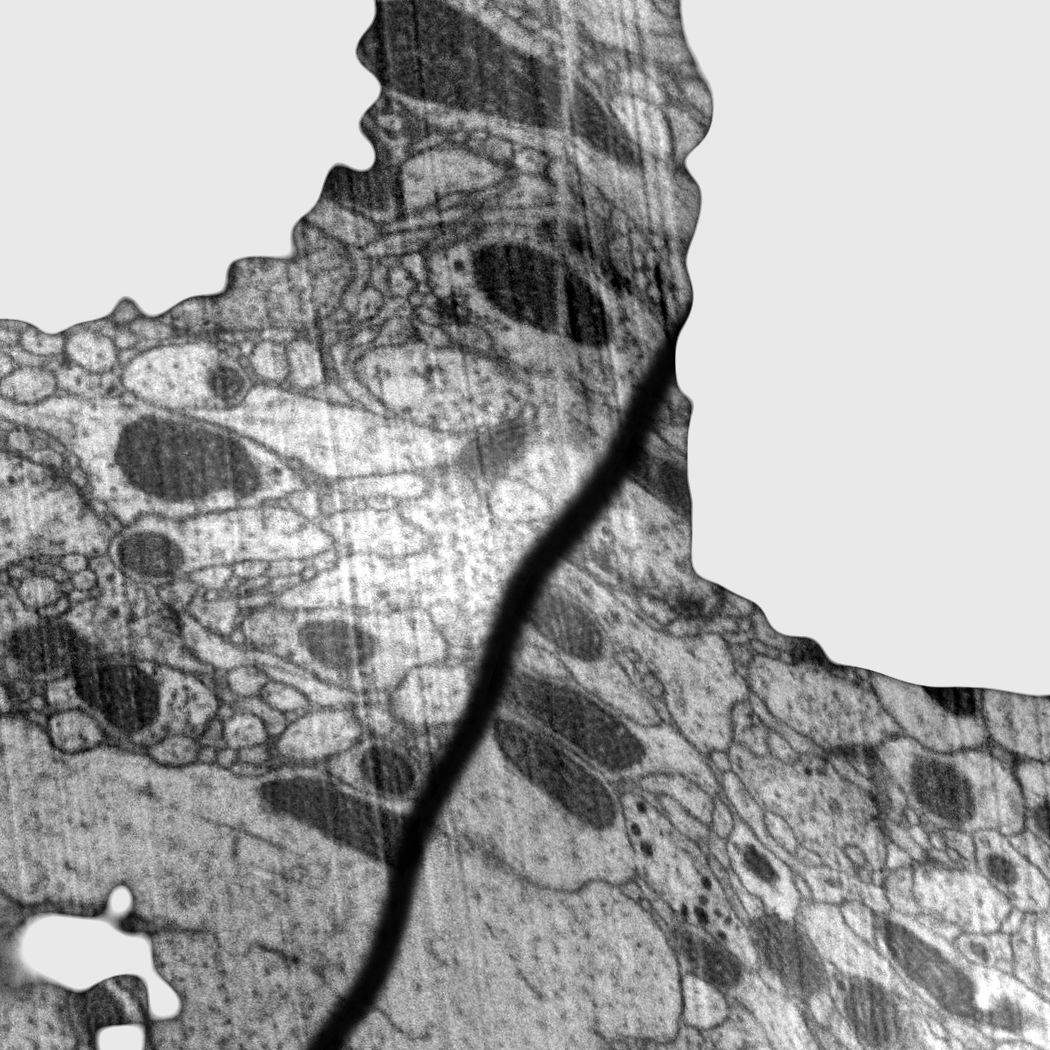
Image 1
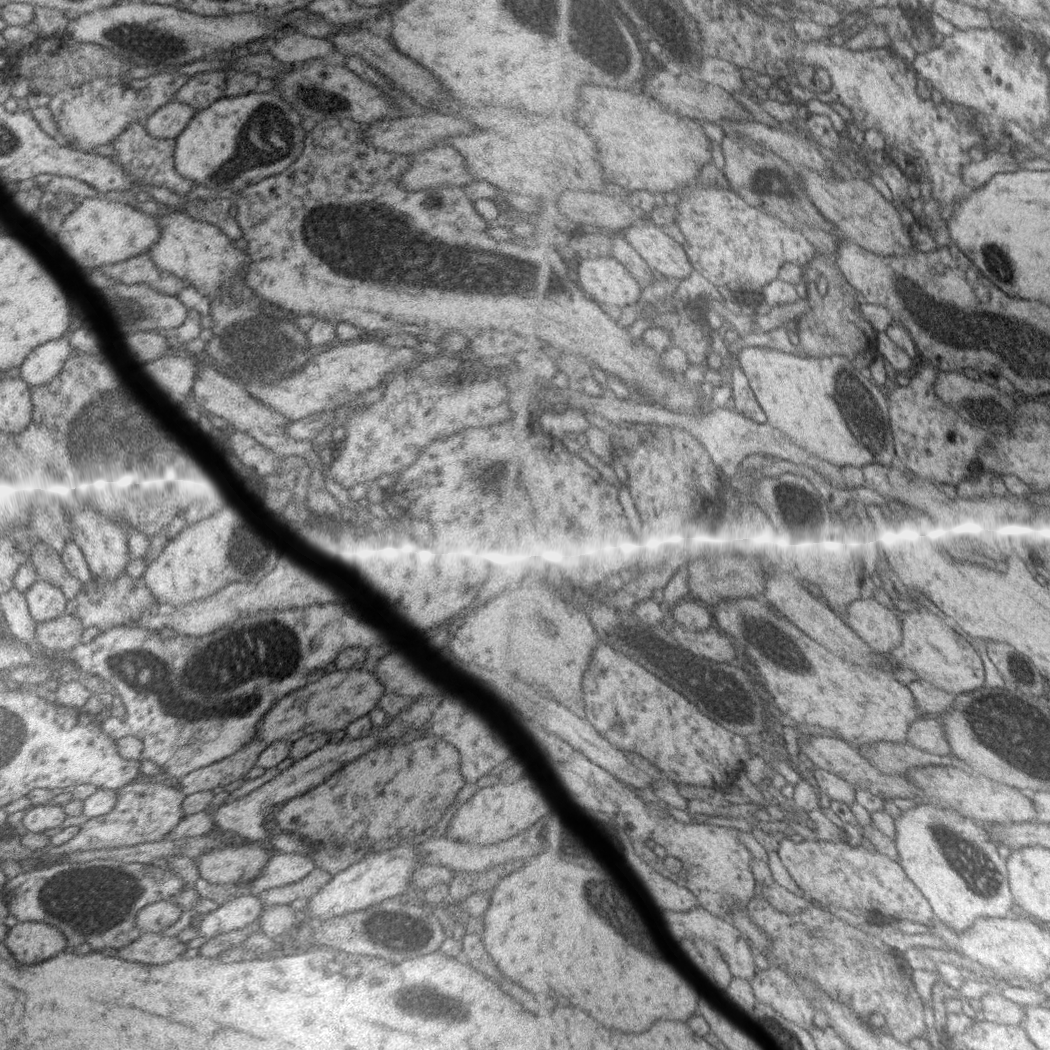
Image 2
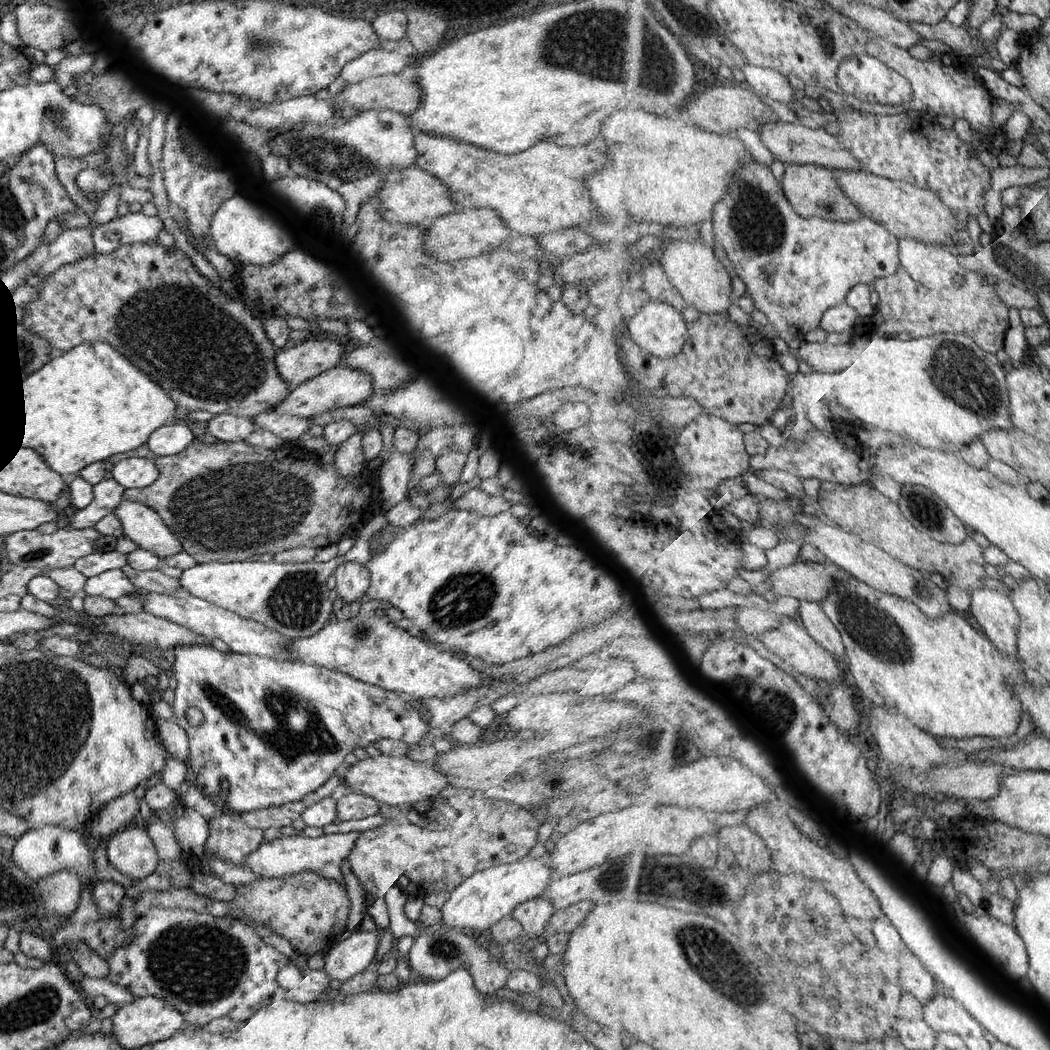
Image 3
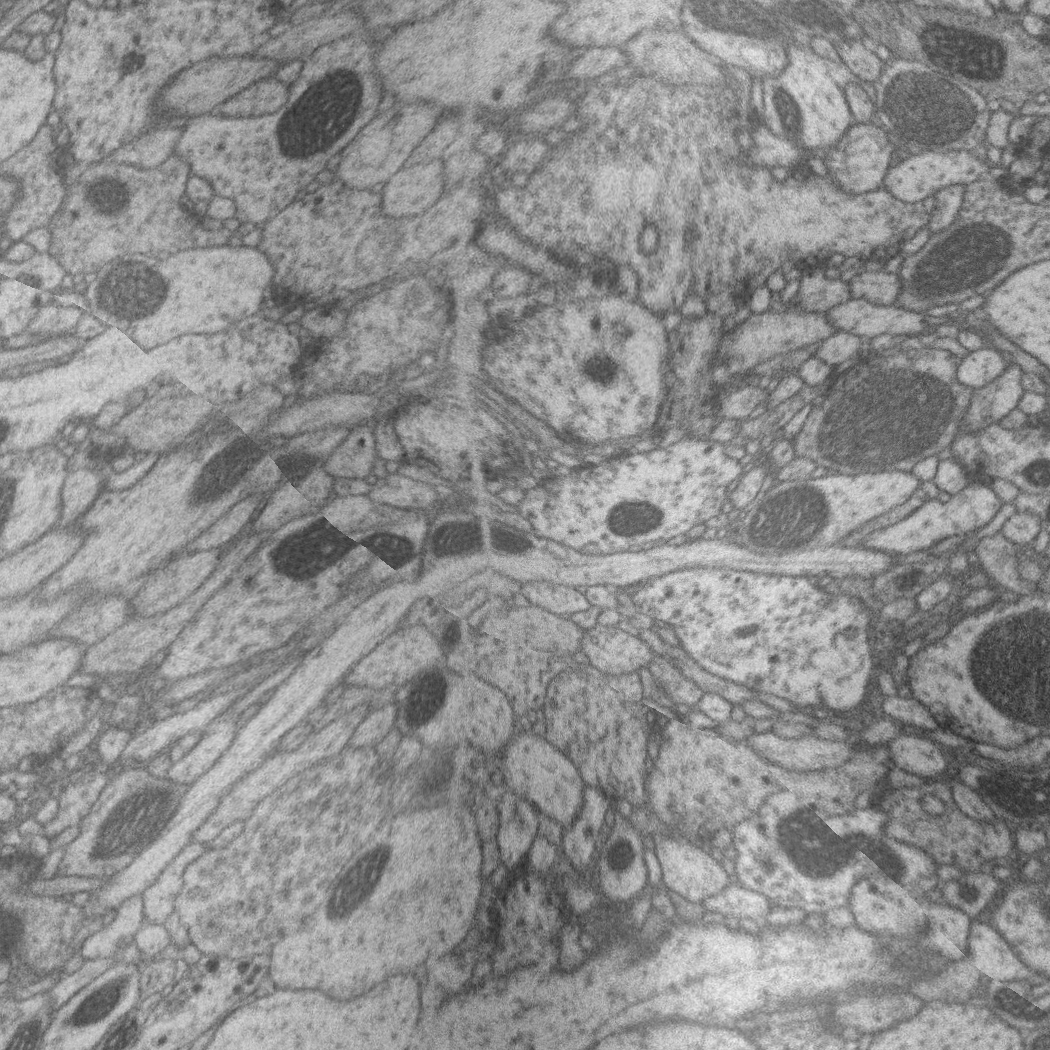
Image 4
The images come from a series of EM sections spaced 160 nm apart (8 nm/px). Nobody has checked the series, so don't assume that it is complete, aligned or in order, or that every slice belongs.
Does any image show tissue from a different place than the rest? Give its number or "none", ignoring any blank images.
none

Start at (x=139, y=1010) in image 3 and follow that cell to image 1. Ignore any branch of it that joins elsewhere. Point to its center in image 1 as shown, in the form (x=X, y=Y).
(x=75, y=731)

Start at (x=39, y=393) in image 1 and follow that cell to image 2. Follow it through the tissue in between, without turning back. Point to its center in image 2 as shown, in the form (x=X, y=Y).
(x=65, y=634)

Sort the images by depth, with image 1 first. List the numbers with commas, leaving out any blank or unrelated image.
1, 2, 3, 4

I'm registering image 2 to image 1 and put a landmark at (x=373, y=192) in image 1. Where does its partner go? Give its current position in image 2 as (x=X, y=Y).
(x=316, y=390)

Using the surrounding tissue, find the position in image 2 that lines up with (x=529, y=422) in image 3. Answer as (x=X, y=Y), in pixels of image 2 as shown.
(x=445, y=344)

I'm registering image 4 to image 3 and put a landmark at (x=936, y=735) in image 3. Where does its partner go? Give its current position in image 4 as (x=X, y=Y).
(x=99, y=614)

